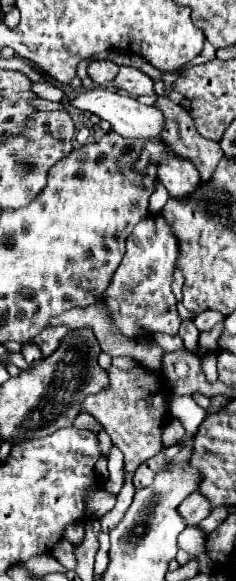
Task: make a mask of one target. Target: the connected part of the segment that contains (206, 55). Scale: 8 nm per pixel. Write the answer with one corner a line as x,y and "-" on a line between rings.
205,41
204,47
200,55
198,57
195,57
190,63
187,63
183,70
189,69
192,66
200,65
202,63
206,63
208,61
211,61
212,59
215,58
216,54
216,48
209,42

